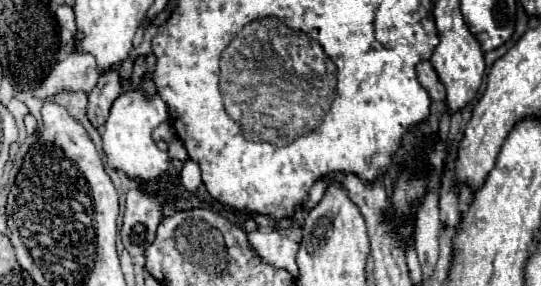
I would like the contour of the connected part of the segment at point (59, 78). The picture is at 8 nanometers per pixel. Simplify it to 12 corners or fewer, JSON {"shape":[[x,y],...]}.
{"shape":[[70,53],[34,95],[90,93],[100,75],[92,55]]}

